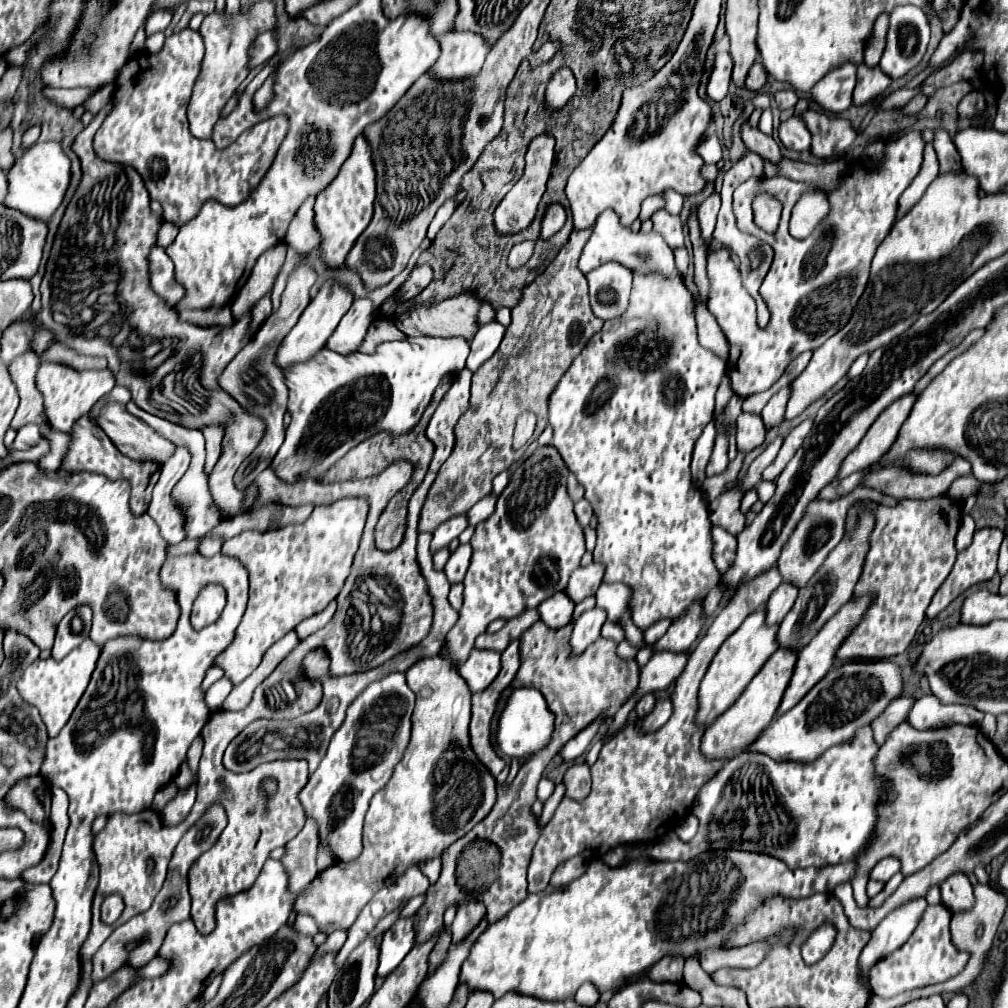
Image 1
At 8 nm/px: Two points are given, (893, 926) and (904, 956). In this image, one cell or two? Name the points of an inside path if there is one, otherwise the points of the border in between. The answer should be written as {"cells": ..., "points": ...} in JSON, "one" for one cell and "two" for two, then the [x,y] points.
{"cells":"two","points":[[868,984],[869,971],[873,963],[895,952],[906,943],[912,932],[916,930],[916,926],[918,926],[924,915],[924,910],[929,905]]}

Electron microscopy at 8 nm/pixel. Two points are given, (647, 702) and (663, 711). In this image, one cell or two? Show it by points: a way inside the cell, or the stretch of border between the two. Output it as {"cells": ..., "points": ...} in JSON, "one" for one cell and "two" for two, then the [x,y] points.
{"cells":"two","points":[[638,719],[647,718],[651,713],[653,713],[657,699]]}

